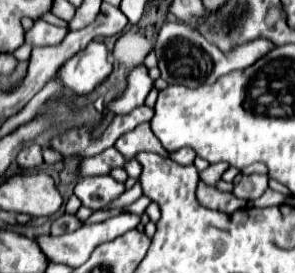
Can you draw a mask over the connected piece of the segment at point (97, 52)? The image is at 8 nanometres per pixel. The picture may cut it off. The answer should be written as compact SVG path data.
M91 41L83 51L73 55L59 69L57 75L63 79L63 85L69 91L77 95L89 95L113 71L113 65L109 63L107 57L109 57L109 51L105 43Z

